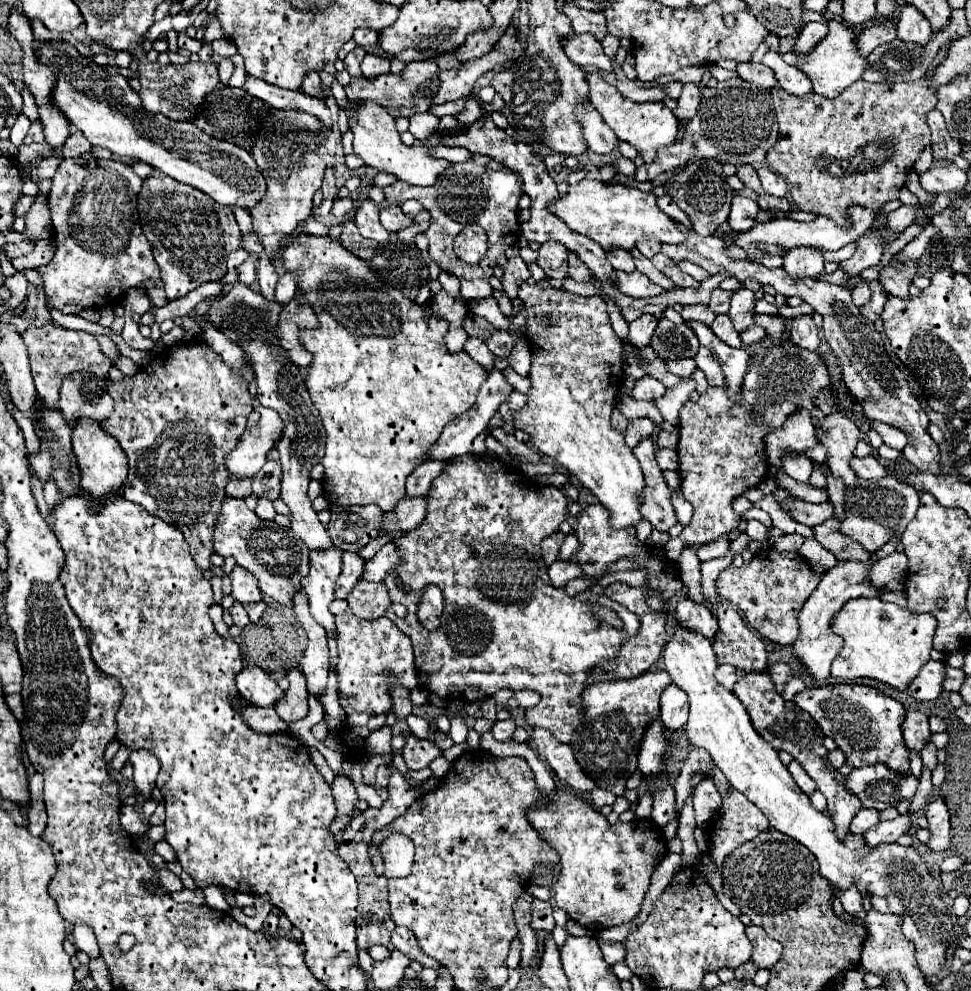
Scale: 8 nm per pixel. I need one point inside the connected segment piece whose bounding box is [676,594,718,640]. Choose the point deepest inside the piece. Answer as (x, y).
(689, 614)

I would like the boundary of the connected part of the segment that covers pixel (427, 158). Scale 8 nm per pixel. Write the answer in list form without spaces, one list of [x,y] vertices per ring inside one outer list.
[[[374,102],[364,104],[350,104],[352,110],[356,110],[358,120],[350,124],[350,130],[354,132],[354,152],[364,160],[366,166],[372,166],[380,172],[394,174],[398,180],[410,182],[414,186],[432,186],[442,170],[448,170],[452,162],[444,158],[434,158],[428,146],[406,146],[400,140],[400,134],[396,132],[394,118],[386,114],[386,110]]]

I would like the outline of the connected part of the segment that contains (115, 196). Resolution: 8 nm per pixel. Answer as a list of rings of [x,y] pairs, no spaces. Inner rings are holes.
[[[62,160],[48,192],[56,252],[48,264],[36,268],[42,274],[50,306],[64,314],[80,314],[84,308],[112,306],[128,288],[146,290],[152,306],[168,304],[152,248],[138,222],[136,202],[140,190],[142,178],[128,162]]]

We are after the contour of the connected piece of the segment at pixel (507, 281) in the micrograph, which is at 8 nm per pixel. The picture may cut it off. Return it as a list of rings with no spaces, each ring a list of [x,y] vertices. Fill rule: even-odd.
[[[514,256],[508,260],[508,264],[504,266],[504,292],[510,300],[518,298],[518,286],[522,282],[526,282],[530,278],[530,270],[526,266],[526,262],[520,256]]]

